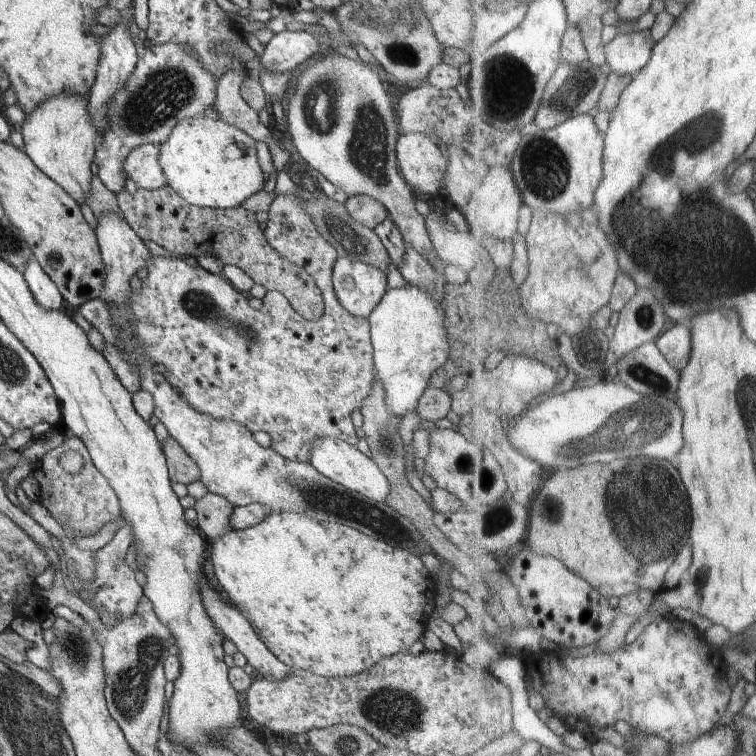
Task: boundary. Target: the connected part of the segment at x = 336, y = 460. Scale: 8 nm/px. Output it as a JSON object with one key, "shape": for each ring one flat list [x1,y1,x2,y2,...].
{"shape":[[323,437,321,440,316,440,311,451,310,463,316,468,317,472,320,472,331,482,337,483,348,491,367,497,369,500,385,503,390,495,390,484,380,468,371,458,348,442,333,437]]}

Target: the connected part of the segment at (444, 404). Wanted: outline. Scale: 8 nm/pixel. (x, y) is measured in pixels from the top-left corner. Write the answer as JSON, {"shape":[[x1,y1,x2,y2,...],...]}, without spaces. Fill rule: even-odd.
{"shape":[[427,388,419,399,417,413,422,420,435,424,451,421,452,400,444,389]]}

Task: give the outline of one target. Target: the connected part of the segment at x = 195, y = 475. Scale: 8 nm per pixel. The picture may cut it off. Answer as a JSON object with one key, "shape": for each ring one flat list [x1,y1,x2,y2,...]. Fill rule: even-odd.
{"shape":[[168,438,163,452,167,459,171,483,188,485,200,481,201,474,196,462,179,446,174,438]]}

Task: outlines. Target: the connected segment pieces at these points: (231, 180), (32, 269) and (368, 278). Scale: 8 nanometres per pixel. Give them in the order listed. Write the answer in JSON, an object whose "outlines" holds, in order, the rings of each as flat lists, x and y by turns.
{"outlines":[[[205,115,185,119,160,146,160,165,167,184,189,204,199,208,232,209,263,191,265,175,258,161,257,142,225,121]],[[35,258,28,262,23,278,33,295,34,301,43,310,64,310,65,301,60,295,57,285,48,277,48,274,44,272]],[[345,257,334,264,332,283,340,305,354,317,366,319,389,288,382,269]]]}

